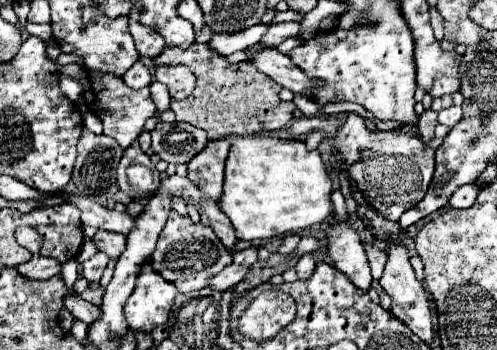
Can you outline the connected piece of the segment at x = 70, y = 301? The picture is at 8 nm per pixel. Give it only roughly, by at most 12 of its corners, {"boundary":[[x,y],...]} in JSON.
{"boundary":[[77,294],[63,300],[65,310],[87,324],[101,316],[97,306]]}

